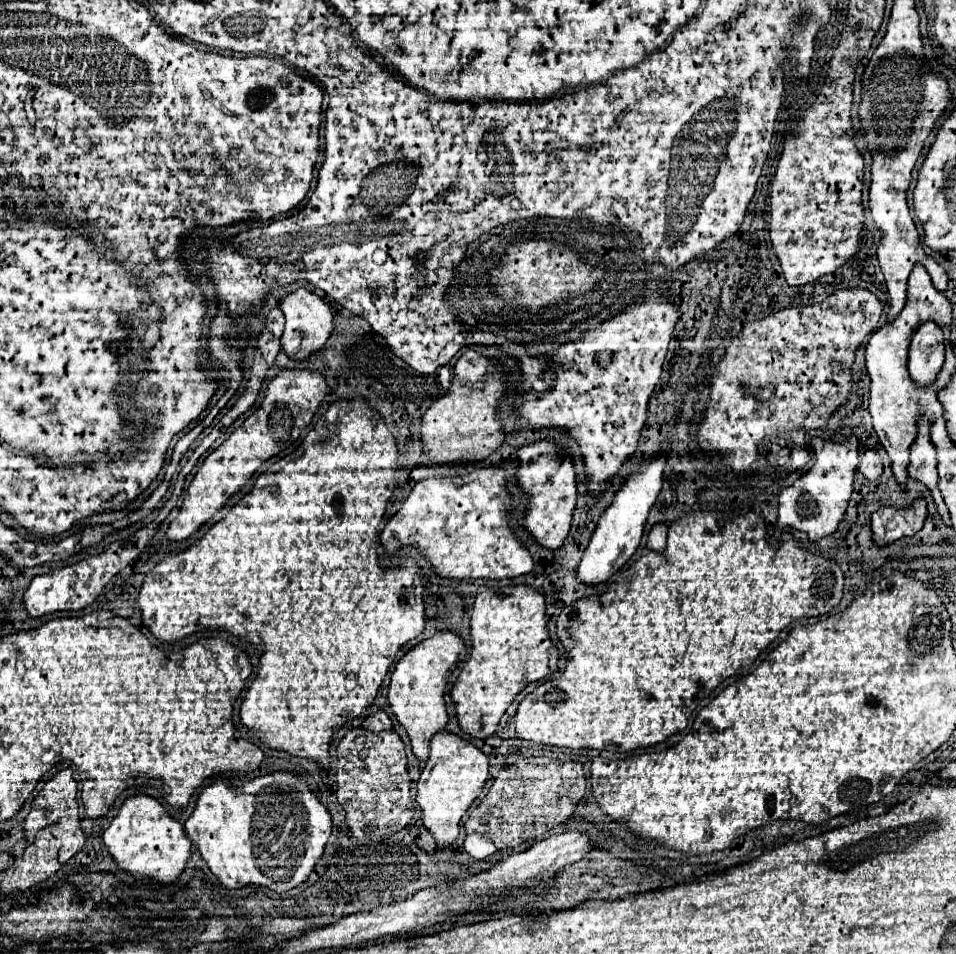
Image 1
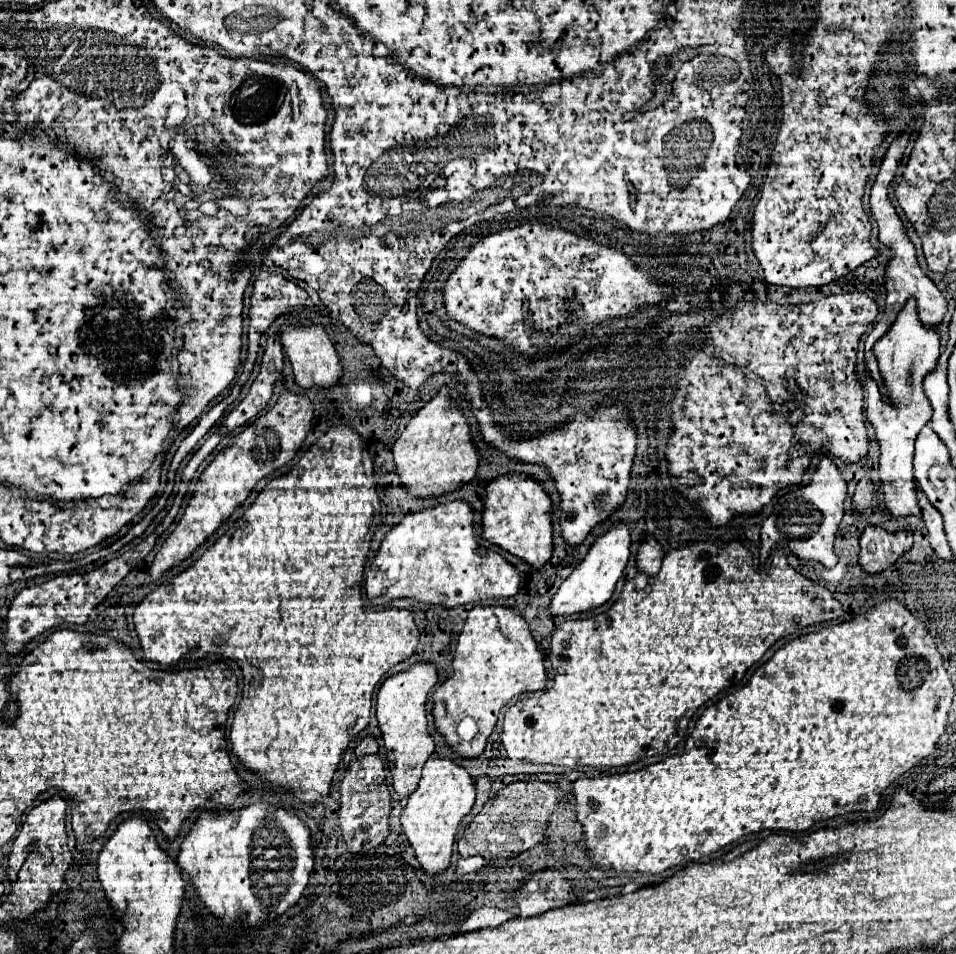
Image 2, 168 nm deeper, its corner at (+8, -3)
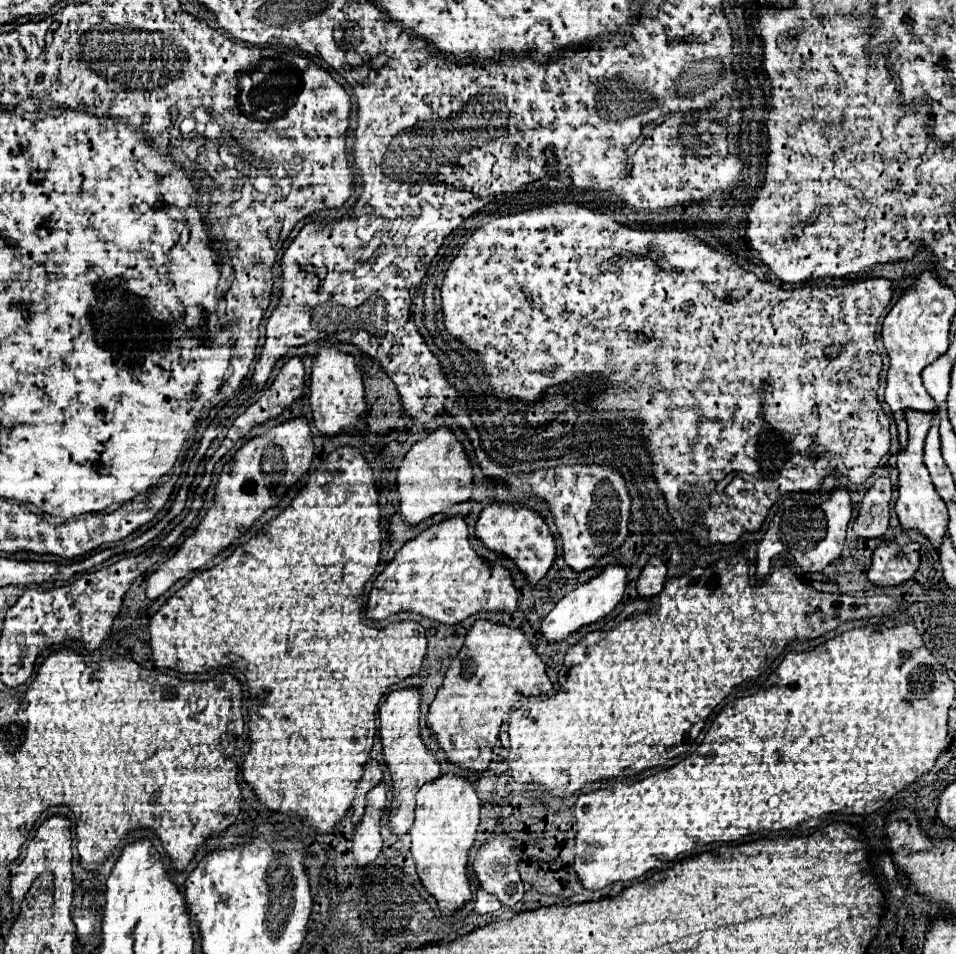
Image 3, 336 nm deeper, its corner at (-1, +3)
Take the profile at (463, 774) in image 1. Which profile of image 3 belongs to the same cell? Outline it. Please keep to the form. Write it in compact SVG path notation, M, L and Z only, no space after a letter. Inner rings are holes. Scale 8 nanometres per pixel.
M444 775L420 787L416 795L416 821L410 829L410 851L416 865L418 881L436 899L440 913L446 917L460 911L472 899L468 851L476 841L478 823L480 801L468 779Z

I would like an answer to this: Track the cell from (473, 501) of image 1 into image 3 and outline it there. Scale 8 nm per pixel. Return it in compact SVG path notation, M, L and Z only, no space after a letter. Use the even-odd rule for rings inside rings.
M458 515L428 527L396 553L394 561L386 565L372 585L366 619L382 621L390 615L410 611L442 625L456 625L476 613L514 613L518 607L516 599L518 593L510 573L502 565L486 565L474 553L468 541L468 525Z

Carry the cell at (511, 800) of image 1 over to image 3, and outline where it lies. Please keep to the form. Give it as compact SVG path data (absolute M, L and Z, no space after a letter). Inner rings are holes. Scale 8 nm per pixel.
M490 835L488 843L480 847L474 863L482 889L508 907L514 907L518 901L522 901L526 891L516 869L518 855L514 853L512 843L514 841L508 835Z

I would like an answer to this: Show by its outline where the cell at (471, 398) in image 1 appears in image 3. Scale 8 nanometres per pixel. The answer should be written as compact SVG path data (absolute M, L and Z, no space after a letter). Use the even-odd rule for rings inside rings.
M446 427L430 433L426 439L418 441L404 457L398 469L396 489L400 495L400 515L406 525L418 525L448 507L468 501L472 495L472 467L464 453L464 447L456 441L454 433Z

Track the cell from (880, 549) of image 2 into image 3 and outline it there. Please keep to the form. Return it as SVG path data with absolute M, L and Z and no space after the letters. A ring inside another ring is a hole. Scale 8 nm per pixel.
M882 541L882 545L874 551L868 579L876 587L894 587L912 579L918 567L920 567L918 543L896 545L892 541Z

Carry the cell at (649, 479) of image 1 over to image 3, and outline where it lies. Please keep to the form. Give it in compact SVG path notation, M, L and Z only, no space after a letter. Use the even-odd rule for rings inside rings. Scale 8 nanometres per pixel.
M610 565L606 567L598 577L590 579L588 583L576 587L572 593L568 593L566 597L562 597L556 607L546 615L546 619L542 621L542 635L548 643L562 643L566 641L572 633L580 631L586 625L598 623L600 619L604 619L620 601L626 589L626 569L620 565Z

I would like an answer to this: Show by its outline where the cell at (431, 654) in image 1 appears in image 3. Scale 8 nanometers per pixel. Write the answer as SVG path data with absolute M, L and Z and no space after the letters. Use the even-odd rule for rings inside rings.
M402 689L392 691L388 699L380 707L380 741L386 771L392 779L392 801L390 809L390 831L394 835L404 835L414 823L414 807L416 793L424 783L440 777L440 763L436 763L434 755L424 747L420 737L420 691L418 689Z

